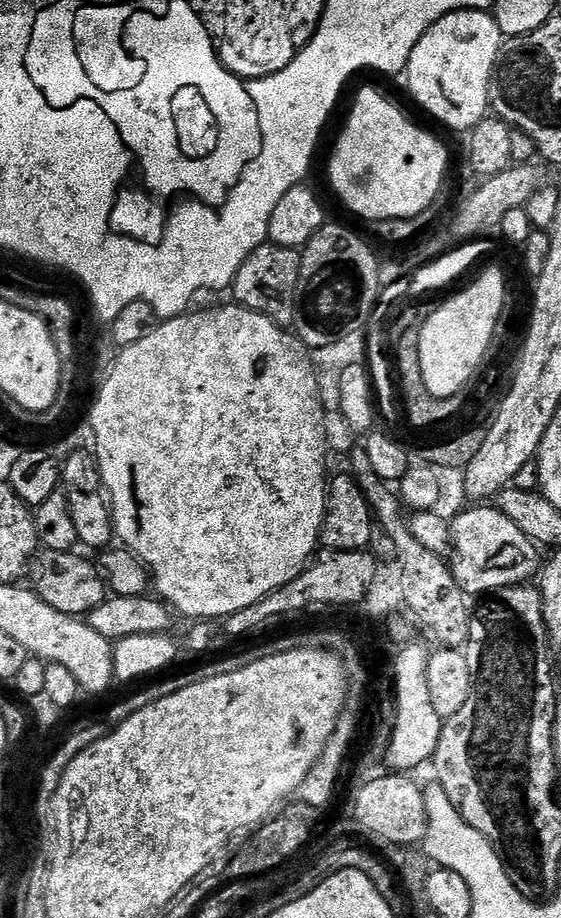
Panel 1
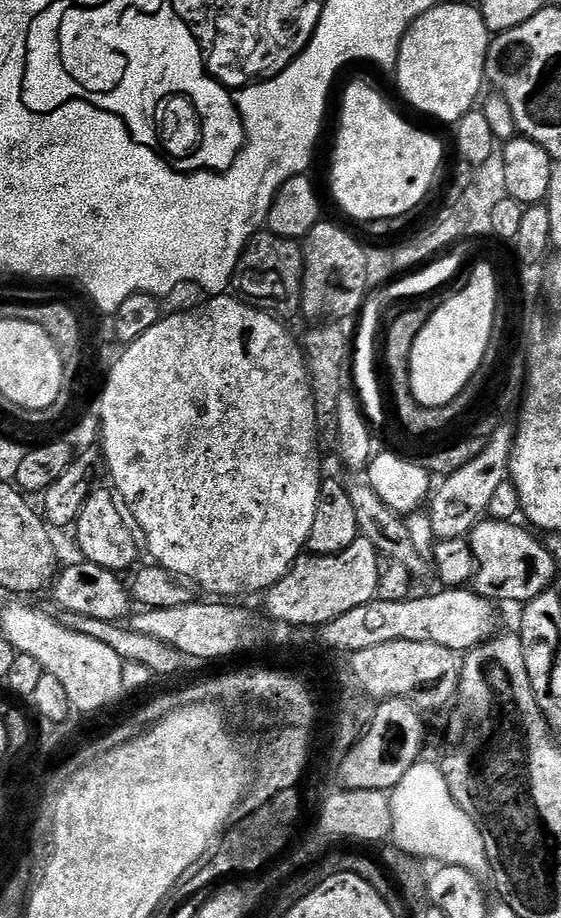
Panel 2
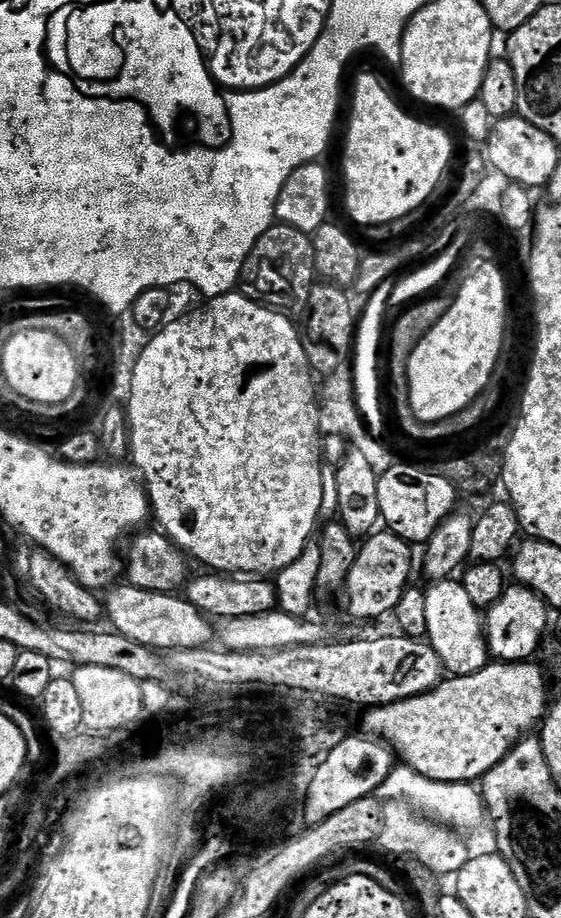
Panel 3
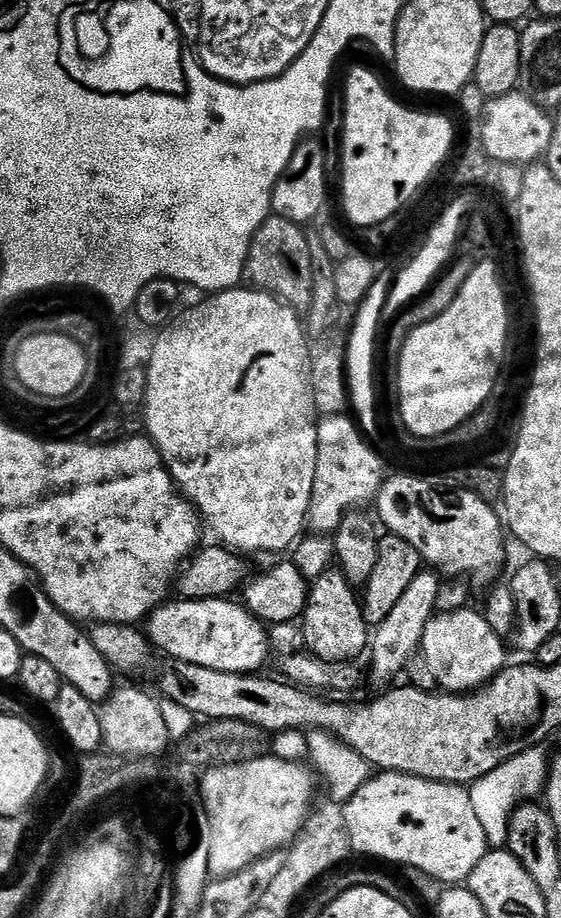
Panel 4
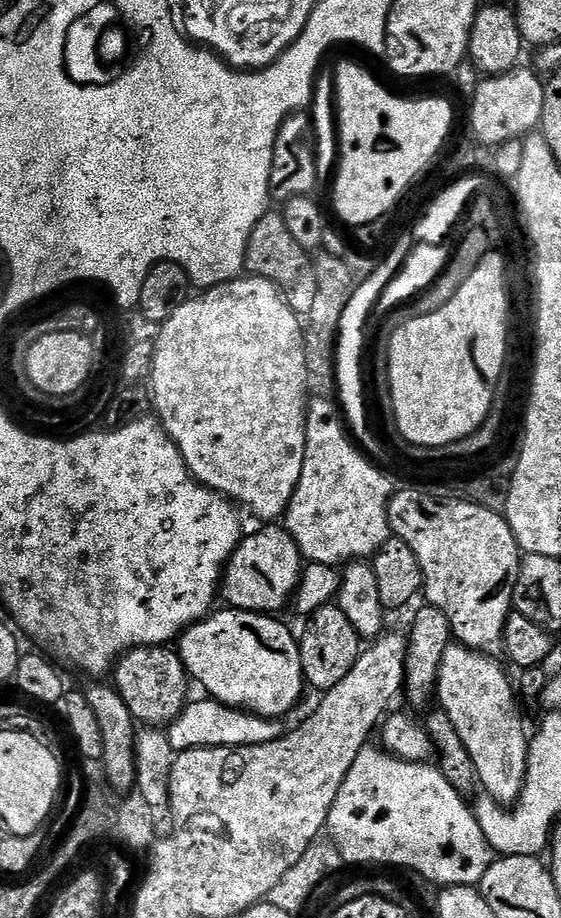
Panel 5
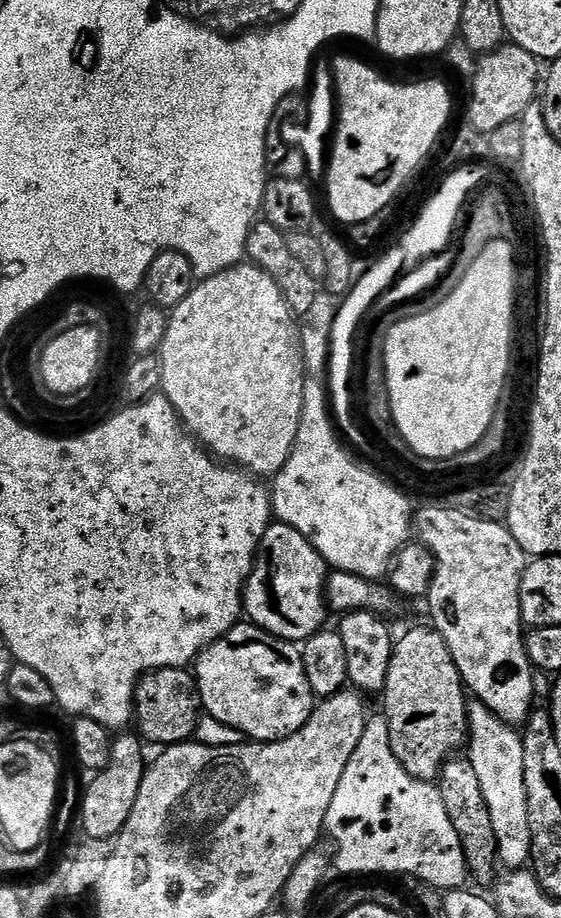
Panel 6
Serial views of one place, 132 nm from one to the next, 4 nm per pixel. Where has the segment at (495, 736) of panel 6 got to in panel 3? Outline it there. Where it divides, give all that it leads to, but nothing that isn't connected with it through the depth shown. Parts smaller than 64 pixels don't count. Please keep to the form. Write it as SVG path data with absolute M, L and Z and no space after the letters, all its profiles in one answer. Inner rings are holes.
M454 578L435 581L425 593L426 639L443 662L445 671L452 676L477 673L490 660L484 620L480 609L467 596L464 584Z

